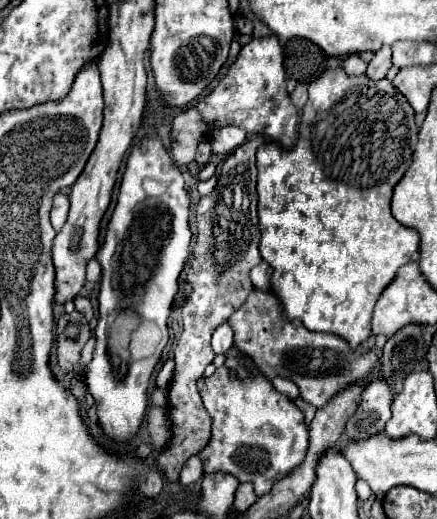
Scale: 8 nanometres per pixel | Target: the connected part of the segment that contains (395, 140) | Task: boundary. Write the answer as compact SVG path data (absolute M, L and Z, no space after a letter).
M343 68L325 70L317 80L313 80L309 84L309 100L307 100L301 116L303 118L301 118L301 128L299 128L299 140L291 150L281 150L281 148L273 146L273 142L265 142L257 148L257 196L259 196L259 230L261 233L259 252L261 252L261 258L265 262L269 262L273 268L273 280L271 280L273 284L271 286L273 286L273 292L283 302L283 310L289 320L291 318L301 320L305 324L305 328L311 332L337 334L337 336L345 338L351 344L351 348L357 348L361 342L365 342L369 338L371 314L373 314L373 306L375 306L377 298L389 286L389 282L395 278L397 270L403 264L407 264L413 258L413 254L419 250L419 234L415 230L409 230L403 224L399 224L393 218L391 208L389 208L391 190L401 180L401 176L405 174L405 170L409 166L409 156L417 142L419 128L415 124L413 108L409 106L405 96L387 78L371 80L367 76L345 76Z

